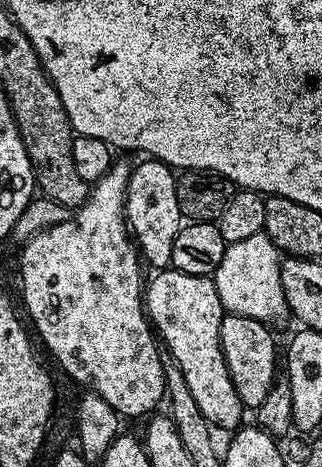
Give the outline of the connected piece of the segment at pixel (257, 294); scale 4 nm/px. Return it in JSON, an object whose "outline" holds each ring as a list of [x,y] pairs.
{"outline":[[[265,233],[249,236],[247,240],[227,243],[222,264],[218,264],[214,281],[220,303],[229,314],[250,316],[259,322],[275,324],[289,317],[288,305],[282,292],[282,254]]]}

